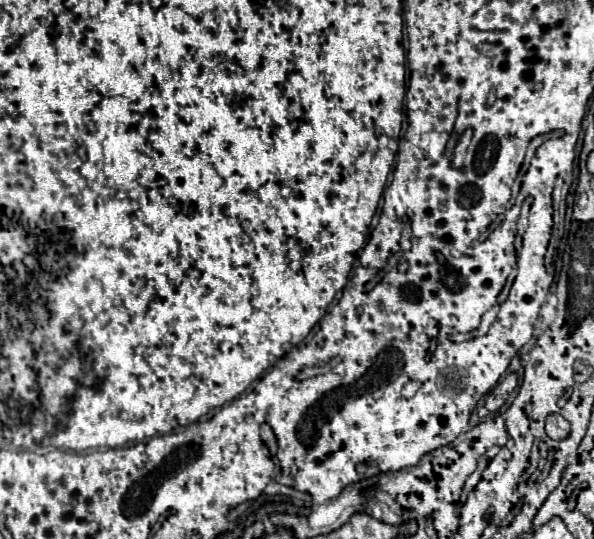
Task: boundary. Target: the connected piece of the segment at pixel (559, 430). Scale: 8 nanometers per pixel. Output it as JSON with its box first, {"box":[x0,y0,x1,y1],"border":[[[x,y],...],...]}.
{"box":[546,414,570,440],"border":[[[550,414],[546,418],[546,434],[552,440],[564,440],[570,434],[570,424],[560,414]]]}

